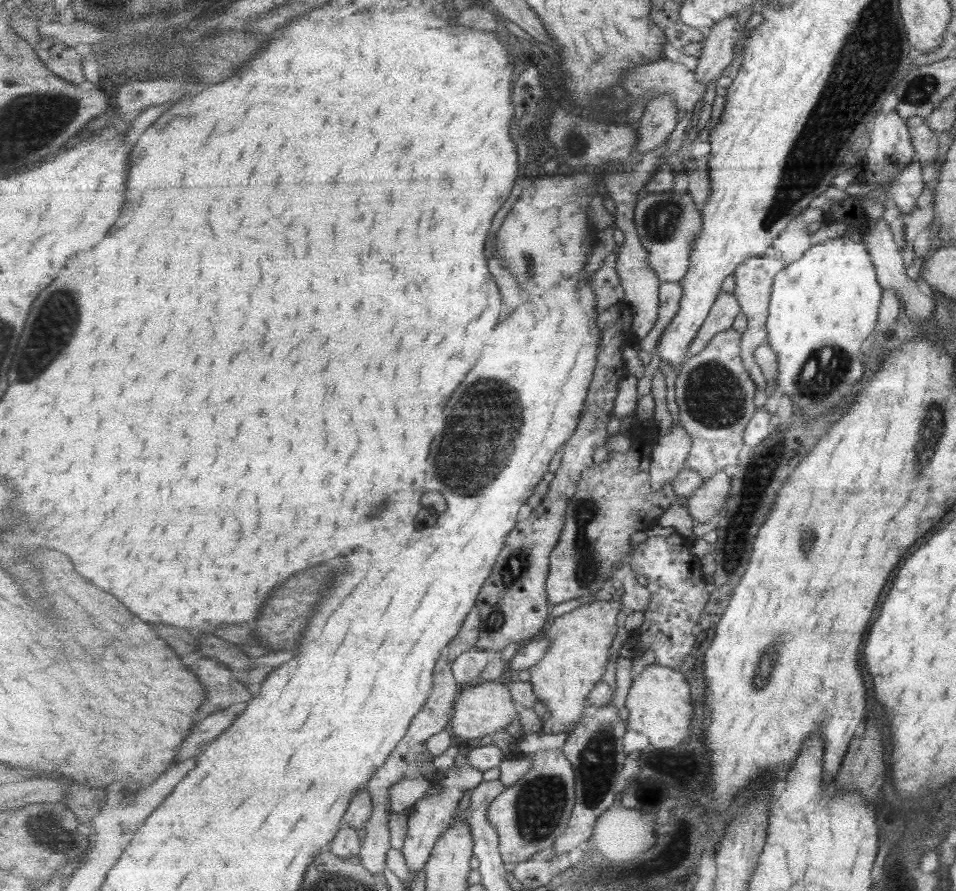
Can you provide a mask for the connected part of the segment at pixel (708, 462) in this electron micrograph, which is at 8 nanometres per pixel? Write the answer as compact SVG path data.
M733 328L718 332L708 342L708 346L701 354L697 354L692 360L686 359L677 373L674 386L680 423L687 429L688 435L693 441L686 466L697 471L704 480L709 480L727 466L740 462L738 456L743 450L743 434L745 434L745 428L751 422L753 414L757 412L754 400L759 391L757 383L747 372L743 362L742 333Z

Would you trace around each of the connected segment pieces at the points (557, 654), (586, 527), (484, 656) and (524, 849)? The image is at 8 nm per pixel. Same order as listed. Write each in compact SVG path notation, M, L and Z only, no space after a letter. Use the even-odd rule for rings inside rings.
M597 600L586 603L549 622L543 636L551 642L550 651L529 671L530 683L550 717L544 722L545 734L567 733L577 728L589 704L587 697L603 680L609 647L617 636L617 616L623 608L619 600Z
M635 428L629 433L632 440L630 452L609 453L607 460L600 465L592 466L582 472L581 480L578 484L576 495L571 498L566 510L566 523L555 550L551 554L550 576L548 577L547 593L551 608L561 602L569 602L576 598L586 597L597 593L599 590L608 589L610 583L615 578L620 577L618 573L621 566L626 562L626 558L631 558L635 550L635 543L631 541L631 536L635 532L641 532L648 528L653 528L659 524L659 517L672 504L682 504L688 506L689 499L680 500L672 480L668 482L663 490L655 492L651 486L651 463L654 446L659 442L659 436L656 430L653 430L653 437L649 430Z
M472 648L461 654L451 662L451 672L453 678L462 687L471 683L477 676L482 676L483 671L491 661L492 653L480 648Z
M562 749L527 756L533 768L515 786L507 787L488 808L490 823L498 830L500 851L506 862L522 863L554 846L562 837L576 805L574 766Z

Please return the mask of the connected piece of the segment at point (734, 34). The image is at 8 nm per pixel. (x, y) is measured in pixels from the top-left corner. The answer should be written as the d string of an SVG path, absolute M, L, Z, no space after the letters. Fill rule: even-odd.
M736 15L714 24L710 29L694 70L699 83L707 85L721 77L723 70L733 62L733 44L741 38L747 38L747 33L740 29L741 24L737 22Z

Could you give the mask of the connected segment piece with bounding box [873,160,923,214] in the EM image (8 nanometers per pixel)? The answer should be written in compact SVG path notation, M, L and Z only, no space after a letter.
M912 160L904 166L895 176L888 178L885 183L877 182L876 189L883 189L886 197L892 200L897 210L903 213L911 213L915 206L915 199L923 190L921 181L921 164Z

